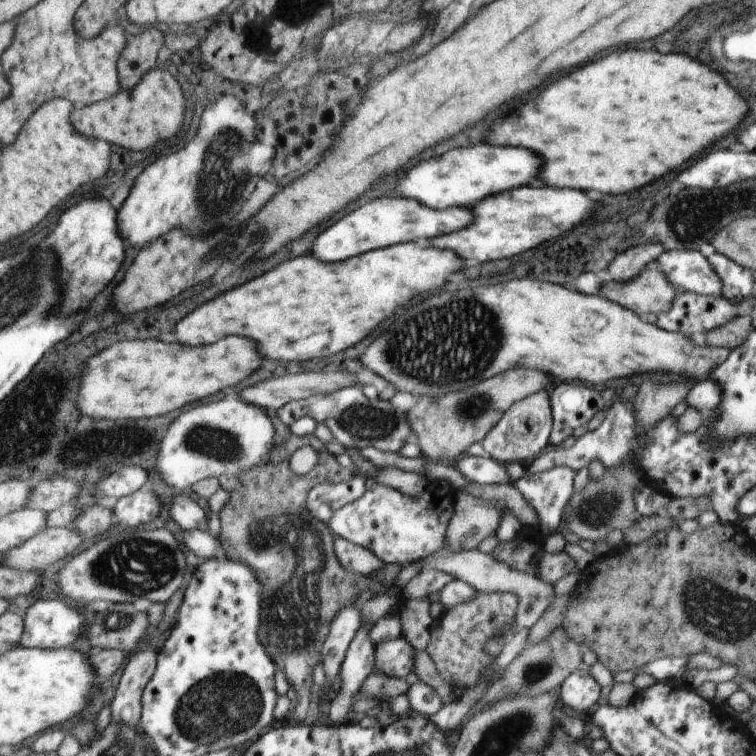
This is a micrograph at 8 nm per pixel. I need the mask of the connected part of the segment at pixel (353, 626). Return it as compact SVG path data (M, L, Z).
M350 605L349 607L343 608L333 620L331 627L329 628L329 633L327 639L324 641L321 650L321 662L325 670L325 676L327 682L324 686L329 683L329 689L331 687L332 679L339 674L341 670L342 661L345 659L346 651L348 650L349 644L355 639L357 630L361 626L361 606L360 605Z

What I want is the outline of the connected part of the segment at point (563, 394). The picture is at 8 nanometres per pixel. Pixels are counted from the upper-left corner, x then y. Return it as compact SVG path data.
M576 381L556 383L549 398L553 420L549 444L560 447L576 428L586 426L597 412L606 409L601 393L600 387Z

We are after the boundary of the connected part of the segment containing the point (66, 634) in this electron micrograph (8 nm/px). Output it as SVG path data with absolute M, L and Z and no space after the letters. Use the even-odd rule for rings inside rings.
M41 598L27 609L27 627L22 643L26 648L59 649L72 647L84 630L82 610L62 599Z

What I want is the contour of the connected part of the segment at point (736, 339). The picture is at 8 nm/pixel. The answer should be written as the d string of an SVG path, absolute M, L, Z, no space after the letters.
M749 316L736 317L734 320L719 326L706 334L708 346L728 348L733 351L738 348L751 332L752 318Z

